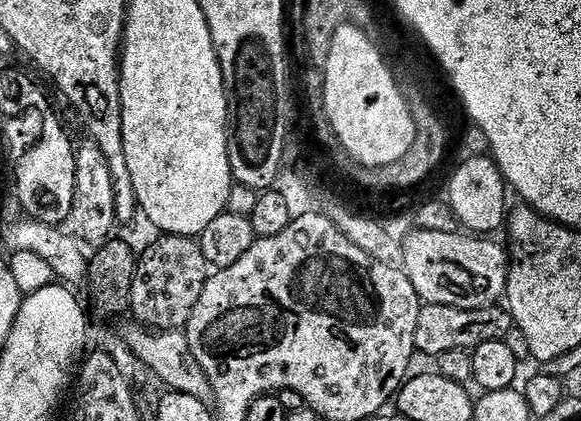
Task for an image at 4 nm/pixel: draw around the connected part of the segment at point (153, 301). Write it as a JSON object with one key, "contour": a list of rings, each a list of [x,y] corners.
{"contour":[[[169,234],[143,252],[145,254],[140,262],[138,258],[132,275],[131,313],[136,313],[138,321],[145,322],[156,332],[187,327],[194,304],[198,304],[202,288],[210,277],[210,267],[199,241],[184,238],[181,234]]]}

